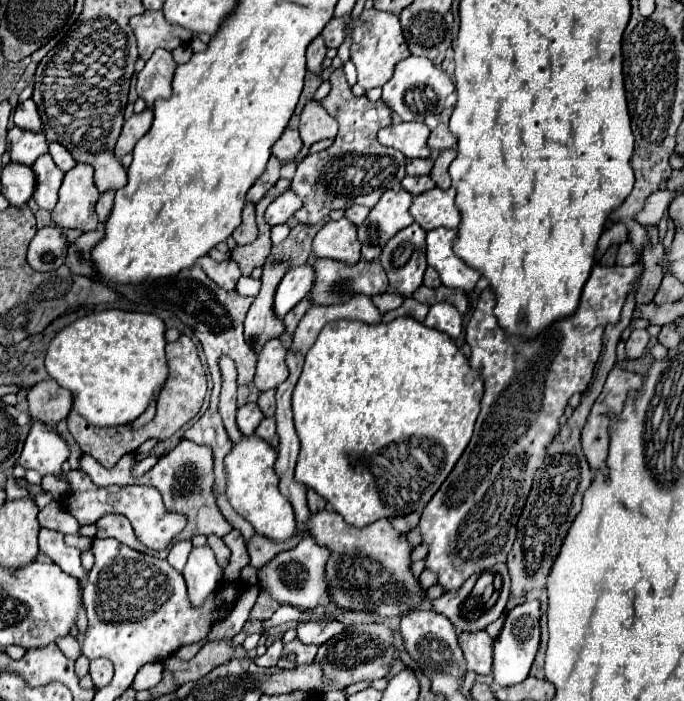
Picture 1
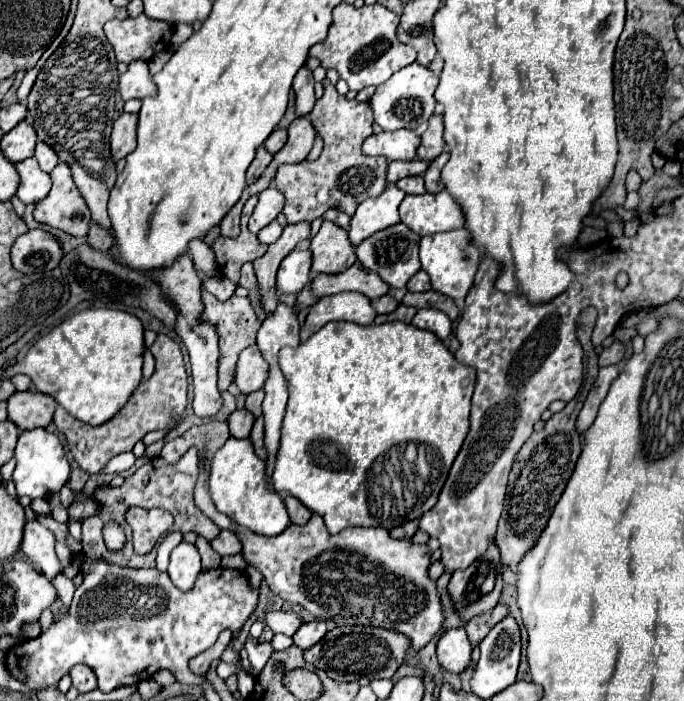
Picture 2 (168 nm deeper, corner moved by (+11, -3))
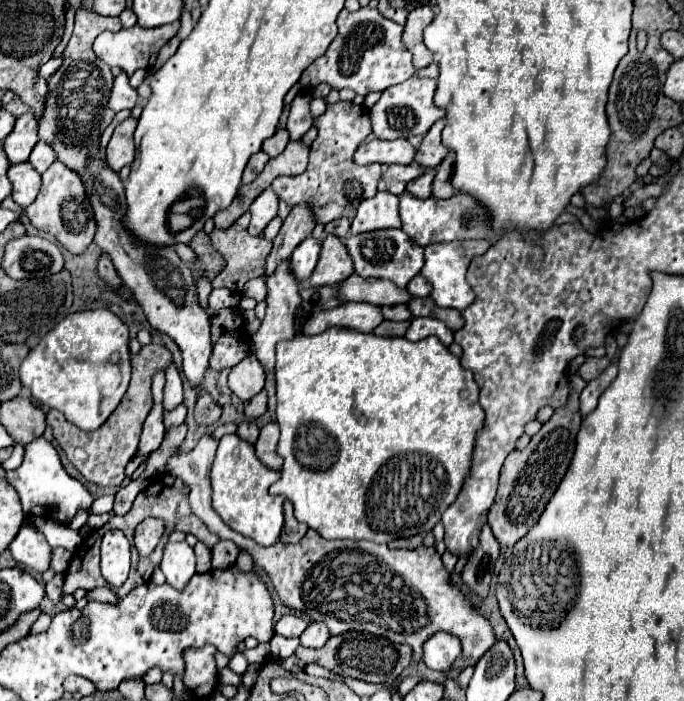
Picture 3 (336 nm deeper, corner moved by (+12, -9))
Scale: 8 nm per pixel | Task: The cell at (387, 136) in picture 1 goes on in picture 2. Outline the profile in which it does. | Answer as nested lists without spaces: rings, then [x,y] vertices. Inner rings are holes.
[[[411,130],[379,132],[369,136],[363,142],[363,154],[385,156],[388,162],[395,160],[413,160],[419,148],[419,136]]]

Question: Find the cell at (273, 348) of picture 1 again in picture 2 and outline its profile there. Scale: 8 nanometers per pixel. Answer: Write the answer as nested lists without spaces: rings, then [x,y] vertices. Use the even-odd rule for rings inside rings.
[[[249,346],[239,354],[235,368],[235,384],[243,394],[261,390],[267,380],[267,362],[257,346]]]

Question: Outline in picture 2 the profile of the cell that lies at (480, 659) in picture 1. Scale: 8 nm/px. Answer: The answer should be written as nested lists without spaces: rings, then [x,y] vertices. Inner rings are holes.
[[[465,628],[445,630],[437,642],[439,664],[449,672],[463,672],[471,662],[471,642]]]

